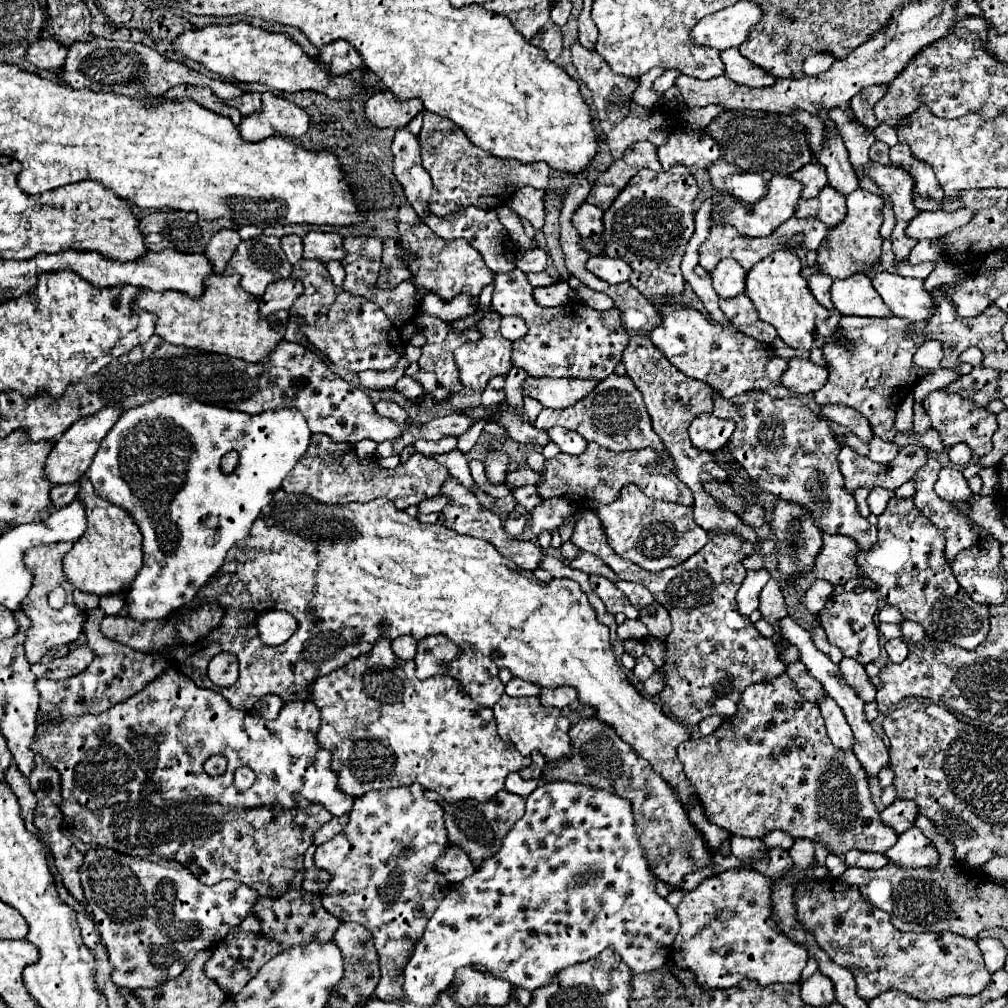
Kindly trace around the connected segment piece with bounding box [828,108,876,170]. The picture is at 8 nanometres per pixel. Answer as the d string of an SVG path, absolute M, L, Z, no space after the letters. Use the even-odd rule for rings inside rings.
M832 108L832 110L828 110L828 114L836 122L836 126L838 126L840 134L842 134L842 138L846 142L852 166L858 170L864 164L868 164L868 160L870 160L868 158L868 148L876 140L872 130L868 130L862 124L854 124L854 122L850 124L850 120L844 116L844 112L840 108Z

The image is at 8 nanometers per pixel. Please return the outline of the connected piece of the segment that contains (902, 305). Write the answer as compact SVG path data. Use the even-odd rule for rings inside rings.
M878 272L872 278L872 286L894 316L902 316L910 322L920 322L932 316L932 298L930 292L924 290L920 278Z

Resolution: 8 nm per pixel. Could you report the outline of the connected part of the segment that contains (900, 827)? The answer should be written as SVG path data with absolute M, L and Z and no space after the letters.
M894 800L882 814L882 822L894 828L898 834L908 830L918 816L918 806L912 800Z

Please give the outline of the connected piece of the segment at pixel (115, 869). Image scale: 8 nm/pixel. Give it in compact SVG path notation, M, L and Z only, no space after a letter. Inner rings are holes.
M90 848L84 854L80 878L90 914L114 966L112 980L120 988L130 990L154 988L170 978L176 978L200 950L214 948L216 942L226 938L226 934L248 916L250 906L254 906L258 900L258 892L242 882L222 880L214 886L206 886L194 874L190 874L188 868L174 860L160 858L152 862L130 854L120 854L112 848Z

